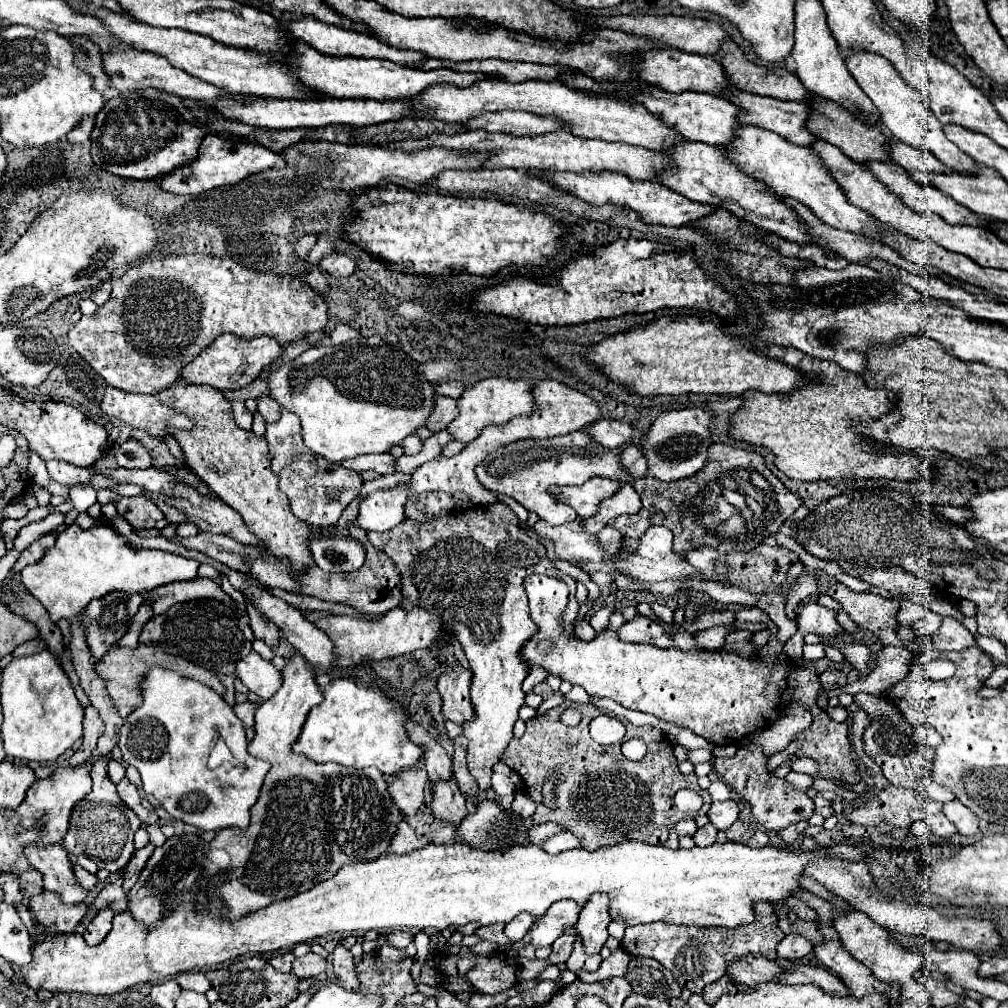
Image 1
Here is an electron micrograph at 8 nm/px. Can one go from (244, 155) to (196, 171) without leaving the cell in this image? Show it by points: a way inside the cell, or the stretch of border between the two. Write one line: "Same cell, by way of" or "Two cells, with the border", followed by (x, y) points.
Same cell, by way of (220, 163)

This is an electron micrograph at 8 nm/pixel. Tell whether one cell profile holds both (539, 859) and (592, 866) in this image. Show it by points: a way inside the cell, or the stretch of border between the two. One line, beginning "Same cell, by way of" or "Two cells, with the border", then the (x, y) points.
Same cell, by way of (562, 870)

